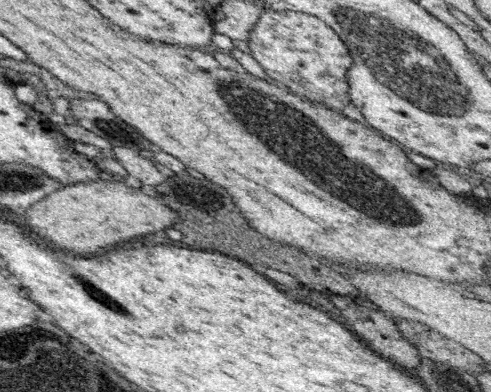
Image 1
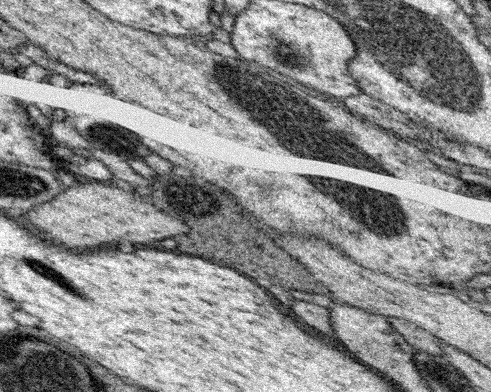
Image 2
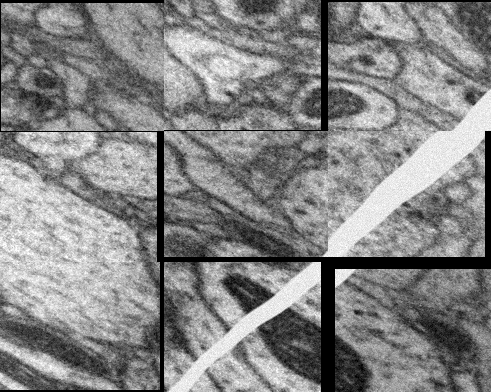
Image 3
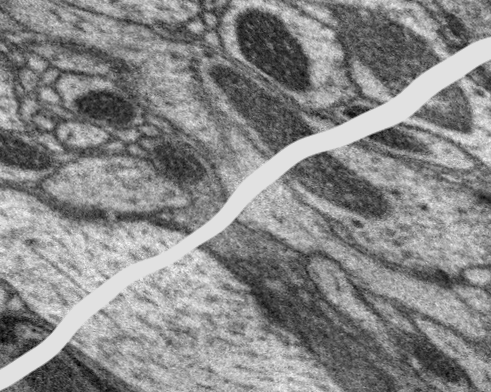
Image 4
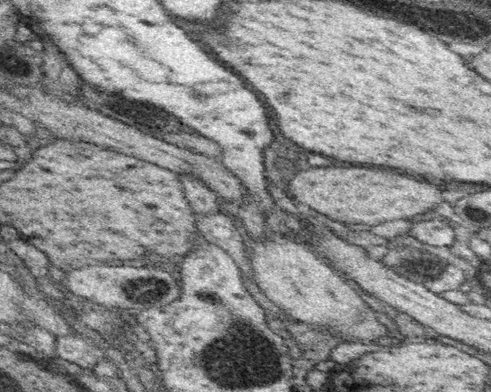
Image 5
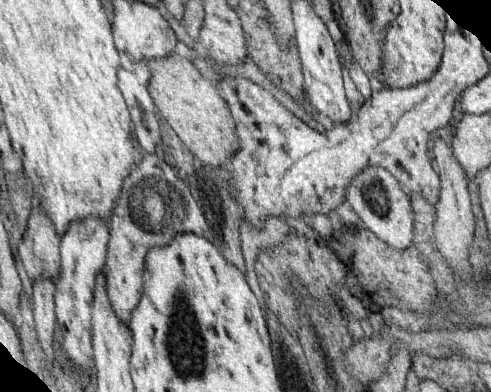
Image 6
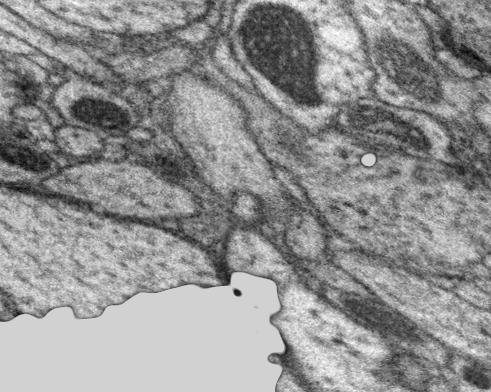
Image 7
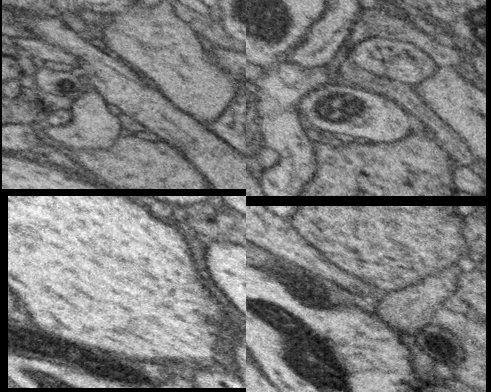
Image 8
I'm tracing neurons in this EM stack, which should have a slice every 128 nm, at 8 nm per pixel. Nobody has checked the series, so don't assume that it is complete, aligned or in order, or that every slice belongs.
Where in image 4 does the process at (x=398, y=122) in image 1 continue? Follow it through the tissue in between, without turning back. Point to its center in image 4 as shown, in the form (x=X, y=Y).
(x=397, y=55)

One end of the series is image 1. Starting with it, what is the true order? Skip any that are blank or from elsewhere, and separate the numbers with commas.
1, 2, 4, 7, 5, 8, 3, 6

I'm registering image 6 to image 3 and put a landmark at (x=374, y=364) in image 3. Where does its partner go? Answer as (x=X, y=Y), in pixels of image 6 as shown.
(x=221, y=385)

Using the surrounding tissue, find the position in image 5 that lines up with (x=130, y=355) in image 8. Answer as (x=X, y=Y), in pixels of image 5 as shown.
(x=348, y=15)

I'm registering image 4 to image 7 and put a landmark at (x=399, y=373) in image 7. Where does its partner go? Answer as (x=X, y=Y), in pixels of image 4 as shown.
(x=407, y=382)

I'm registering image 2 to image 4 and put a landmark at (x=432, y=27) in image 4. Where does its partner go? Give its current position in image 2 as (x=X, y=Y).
(x=450, y=16)

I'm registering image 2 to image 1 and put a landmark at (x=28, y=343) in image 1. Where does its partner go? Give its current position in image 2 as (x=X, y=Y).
(x=26, y=346)

